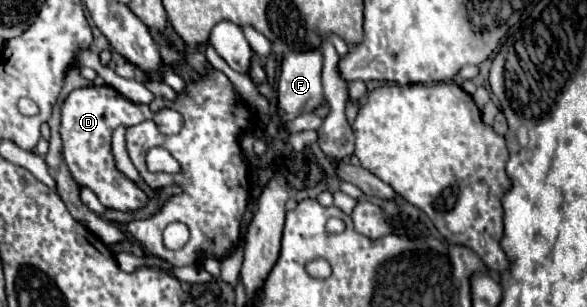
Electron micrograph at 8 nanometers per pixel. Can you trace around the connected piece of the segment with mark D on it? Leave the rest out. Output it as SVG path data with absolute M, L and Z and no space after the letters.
M89 86L77 88L65 98L61 106L59 126L59 134L63 140L61 154L77 186L93 190L105 208L127 212L147 204L147 194L115 168L111 154L111 134L117 126L133 126L143 120L149 120L151 116L153 112L149 110L149 106L133 104L127 98L123 98L117 90L95 90L93 86Z

